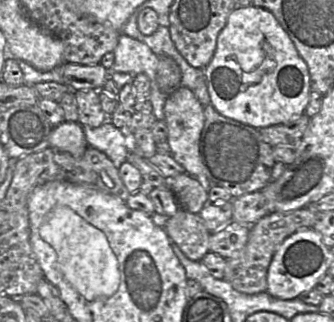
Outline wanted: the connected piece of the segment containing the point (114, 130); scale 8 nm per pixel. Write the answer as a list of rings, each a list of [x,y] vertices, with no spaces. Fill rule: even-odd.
[[[110,119],[98,127],[82,126],[89,146],[105,153],[119,167],[127,161],[126,132],[122,132]]]

